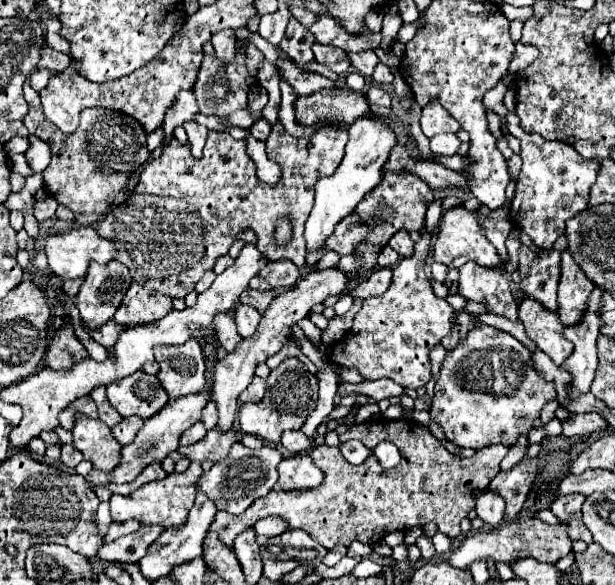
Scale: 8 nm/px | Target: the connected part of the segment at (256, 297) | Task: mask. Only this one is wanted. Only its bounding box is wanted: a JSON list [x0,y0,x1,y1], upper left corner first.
[240,287,295,314]

